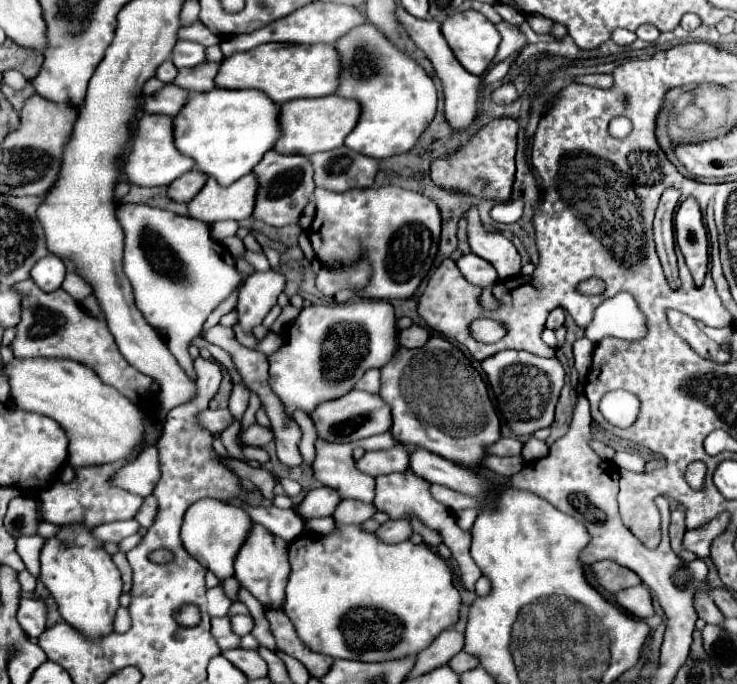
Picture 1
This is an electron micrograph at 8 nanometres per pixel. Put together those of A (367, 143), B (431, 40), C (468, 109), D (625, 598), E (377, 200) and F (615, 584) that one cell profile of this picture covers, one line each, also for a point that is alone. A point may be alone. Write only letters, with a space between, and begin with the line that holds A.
A
B C
D
E
F

